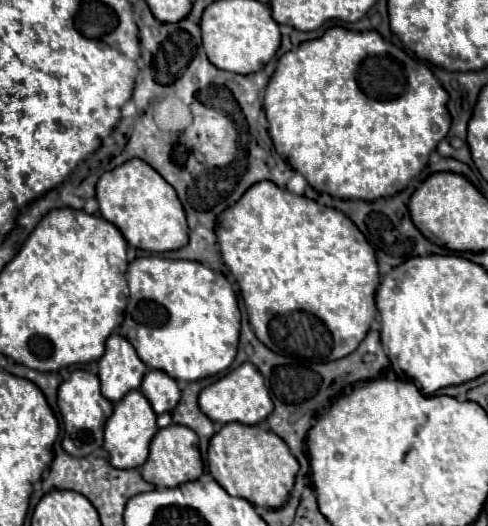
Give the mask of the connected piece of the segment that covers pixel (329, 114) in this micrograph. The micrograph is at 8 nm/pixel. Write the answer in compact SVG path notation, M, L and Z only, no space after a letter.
M336 25L320 39L304 41L280 57L266 87L264 111L278 155L302 173L316 191L340 199L376 201L402 191L422 171L438 141L448 135L446 101L448 93L432 71L408 57L406 51L394 49L380 33L360 33Z

